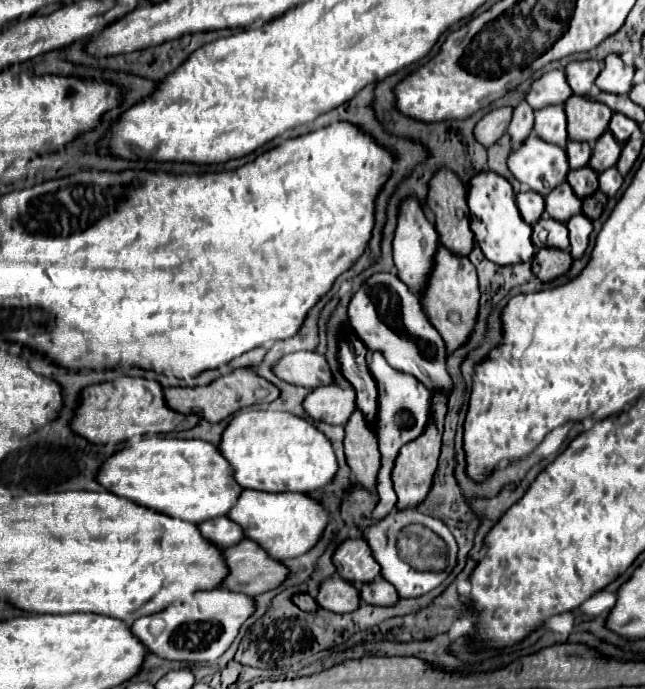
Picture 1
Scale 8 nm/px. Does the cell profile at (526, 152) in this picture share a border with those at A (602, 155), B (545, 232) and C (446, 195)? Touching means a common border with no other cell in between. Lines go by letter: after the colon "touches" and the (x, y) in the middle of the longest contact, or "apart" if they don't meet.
A: apart
B: apart
C: apart

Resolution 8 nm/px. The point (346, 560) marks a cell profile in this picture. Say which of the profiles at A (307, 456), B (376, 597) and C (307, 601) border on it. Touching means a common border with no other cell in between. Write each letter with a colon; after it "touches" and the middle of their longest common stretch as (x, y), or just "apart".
A: apart
B: touches (369, 581)
C: apart

